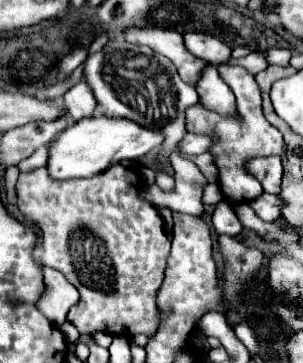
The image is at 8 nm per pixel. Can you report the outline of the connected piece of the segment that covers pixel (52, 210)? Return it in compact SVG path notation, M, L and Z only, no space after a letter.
M121 163L107 169L101 177L89 179L67 179L57 181L49 177L45 167L27 171L19 175L17 181L17 207L31 219L41 231L43 257L41 265L61 271L79 291L81 299L69 309L67 319L79 329L79 333L105 331L111 335L129 335L135 337L157 331L159 317L155 307L157 291L163 283L163 269L167 265L171 241L165 235L163 219L157 209L139 197L141 181L135 169L123 167Z

